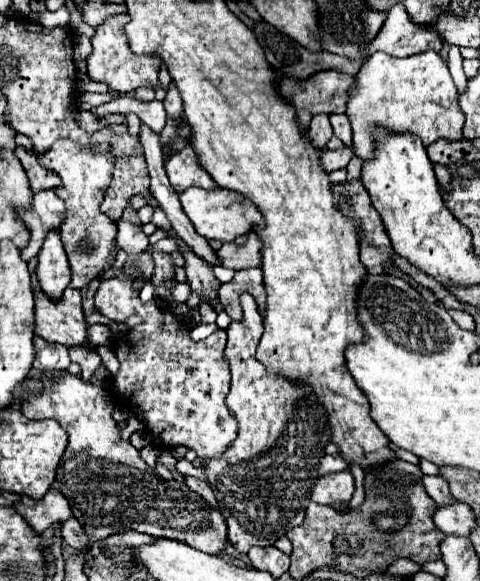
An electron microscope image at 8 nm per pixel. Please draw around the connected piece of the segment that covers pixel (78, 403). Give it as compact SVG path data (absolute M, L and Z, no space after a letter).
M64 373L64 377L60 377L58 381L52 381L44 375L40 377L46 387L40 395L30 397L26 403L22 403L22 413L28 419L56 419L60 427L68 433L68 447L64 451L64 457L60 459L54 487L68 499L72 507L72 515L82 523L90 543L132 529L152 537L182 541L194 549L212 555L220 555L224 551L226 523L222 513L216 507L208 505L198 493L188 489L184 483L178 483L174 479L170 481L162 479L154 469L146 465L146 461L140 457L140 451L134 449L130 441L122 441L120 429L112 419L114 401L108 389L96 387L92 383L84 383L78 375L68 375L68 373Z

